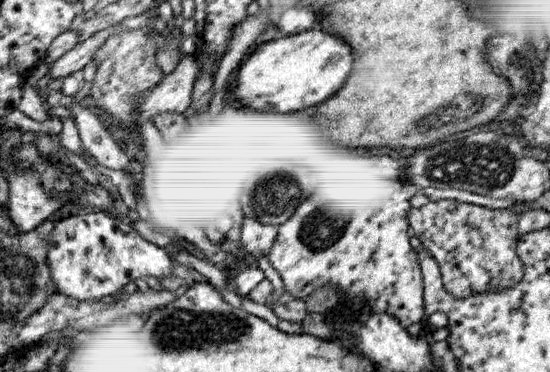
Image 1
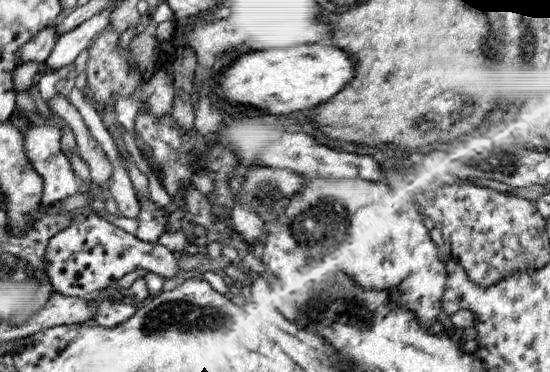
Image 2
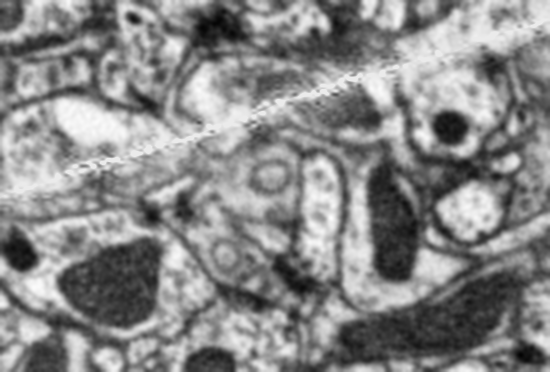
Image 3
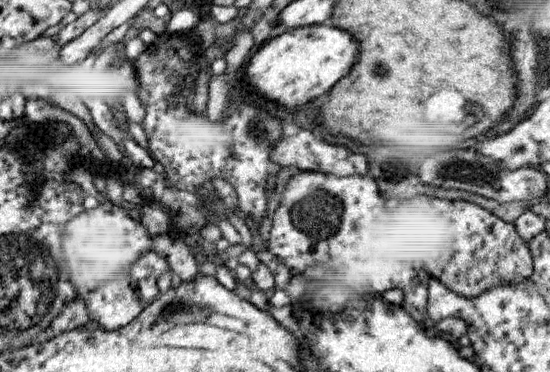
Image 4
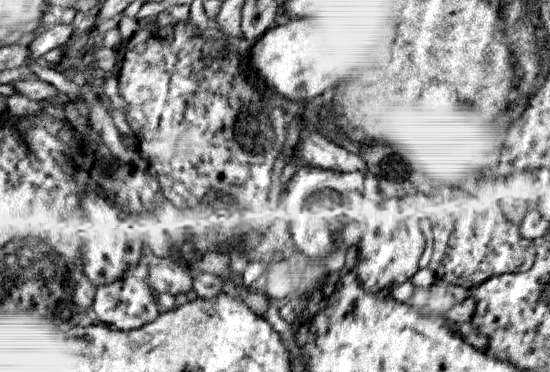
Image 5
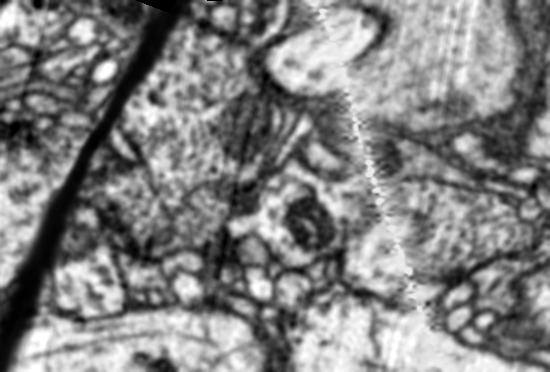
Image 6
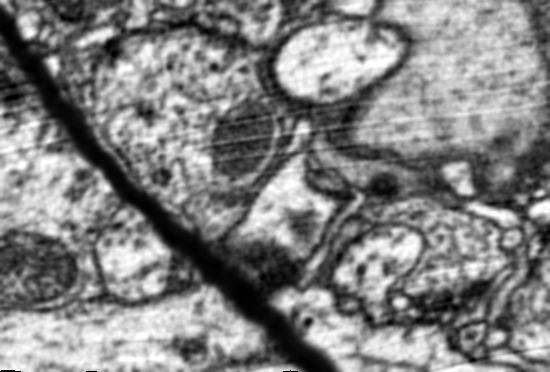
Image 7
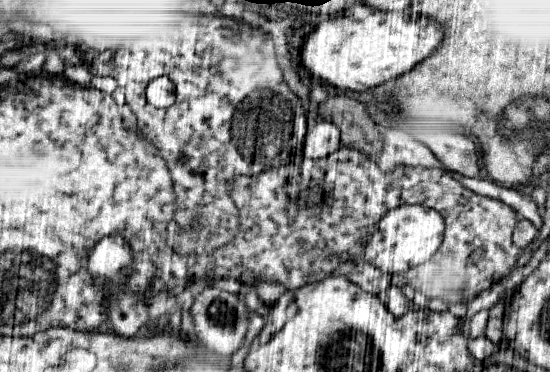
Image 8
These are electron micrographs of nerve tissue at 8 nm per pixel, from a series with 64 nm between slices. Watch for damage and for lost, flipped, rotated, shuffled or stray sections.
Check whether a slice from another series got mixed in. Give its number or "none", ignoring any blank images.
3

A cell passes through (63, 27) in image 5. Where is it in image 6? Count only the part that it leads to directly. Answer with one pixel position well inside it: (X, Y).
(57, 68)

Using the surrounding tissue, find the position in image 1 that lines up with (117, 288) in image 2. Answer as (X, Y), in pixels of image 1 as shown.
(124, 293)

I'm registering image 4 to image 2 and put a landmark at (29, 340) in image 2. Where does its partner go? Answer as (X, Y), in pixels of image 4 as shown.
(42, 352)

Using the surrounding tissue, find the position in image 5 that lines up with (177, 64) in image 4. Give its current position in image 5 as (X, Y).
(168, 58)

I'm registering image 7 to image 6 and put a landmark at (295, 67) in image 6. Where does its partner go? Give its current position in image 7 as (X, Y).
(291, 73)

